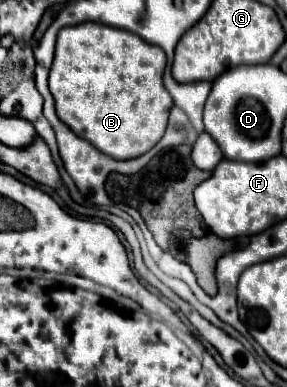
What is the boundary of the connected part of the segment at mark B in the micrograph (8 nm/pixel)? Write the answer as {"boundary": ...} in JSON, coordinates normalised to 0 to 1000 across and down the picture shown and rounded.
{"boundary":[[[279,59],[223,70],[202,85],[195,147],[174,173],[167,225],[195,261],[195,297],[230,318],[272,354],[293,354],[334,385],[397,411],[439,416],[523,390],[571,349],[585,318],[585,287],[599,276],[599,251],[571,230],[564,194],[578,173],[578,137],[495,106],[467,85],[397,75],[348,59]]]}

